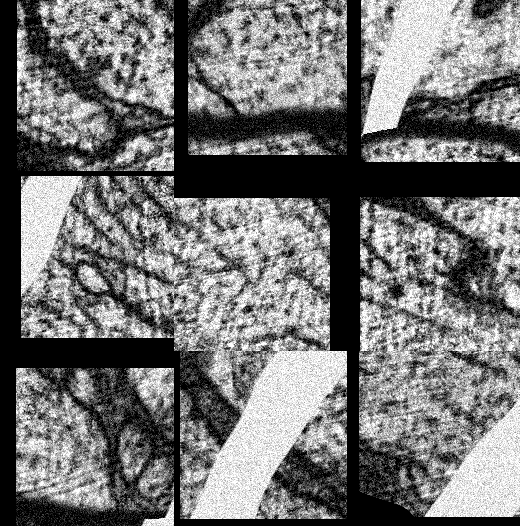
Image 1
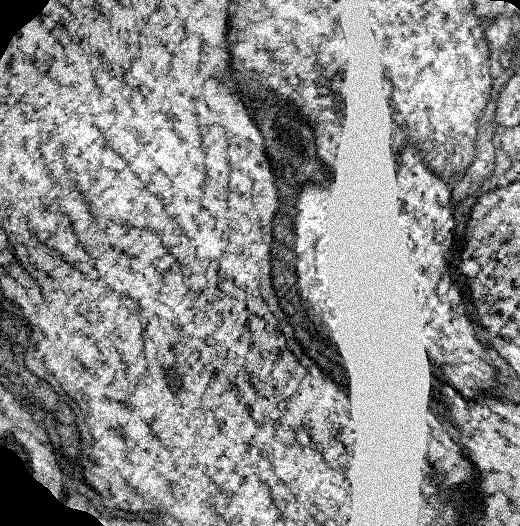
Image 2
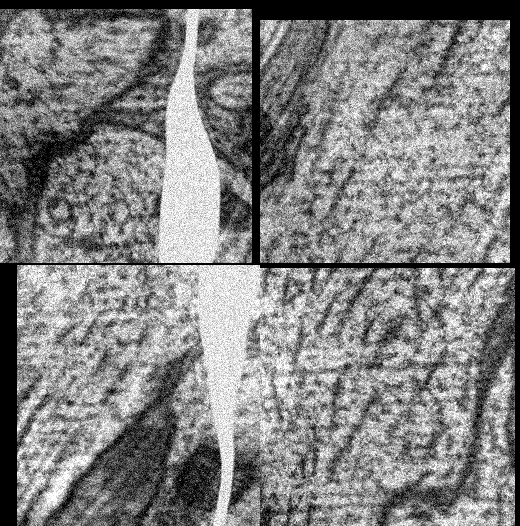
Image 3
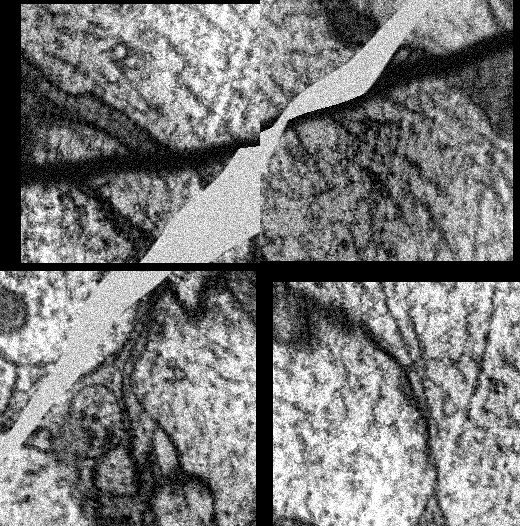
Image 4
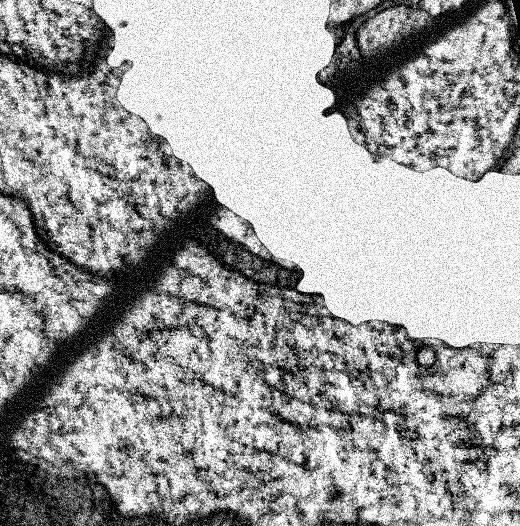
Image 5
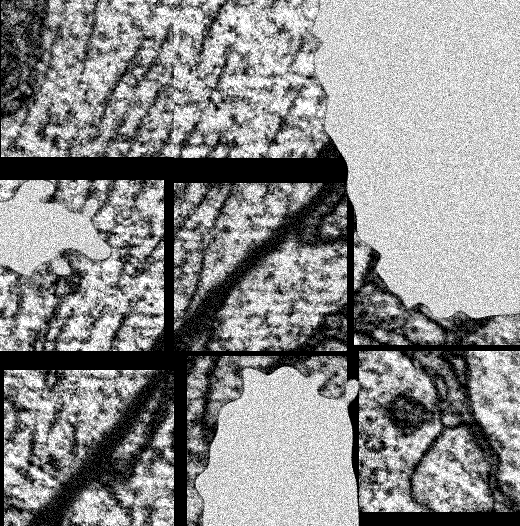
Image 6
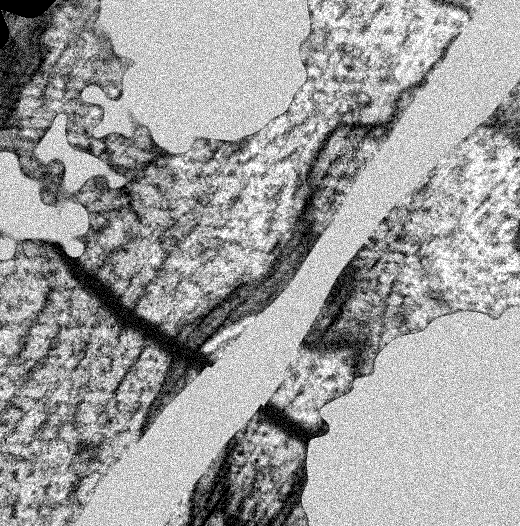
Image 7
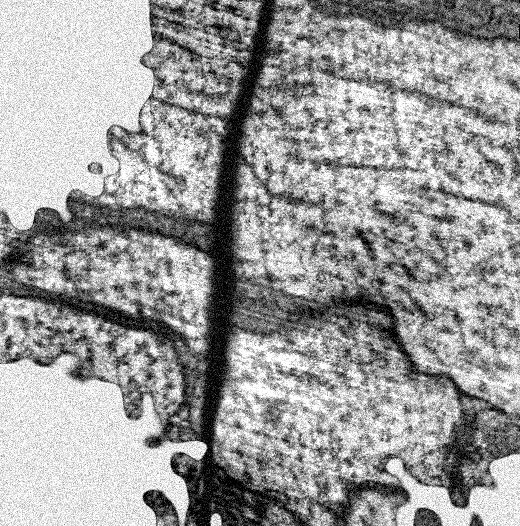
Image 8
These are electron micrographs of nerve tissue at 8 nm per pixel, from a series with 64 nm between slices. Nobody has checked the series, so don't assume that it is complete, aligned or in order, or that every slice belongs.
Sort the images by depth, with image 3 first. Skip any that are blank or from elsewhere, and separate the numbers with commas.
3, 6, 1, 2, 8, 7, 5, 4

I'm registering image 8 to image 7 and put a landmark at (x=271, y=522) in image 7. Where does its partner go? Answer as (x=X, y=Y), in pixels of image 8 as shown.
(x=11, y=286)

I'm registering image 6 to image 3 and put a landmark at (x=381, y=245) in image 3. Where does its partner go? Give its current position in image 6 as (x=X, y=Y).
(x=121, y=196)

